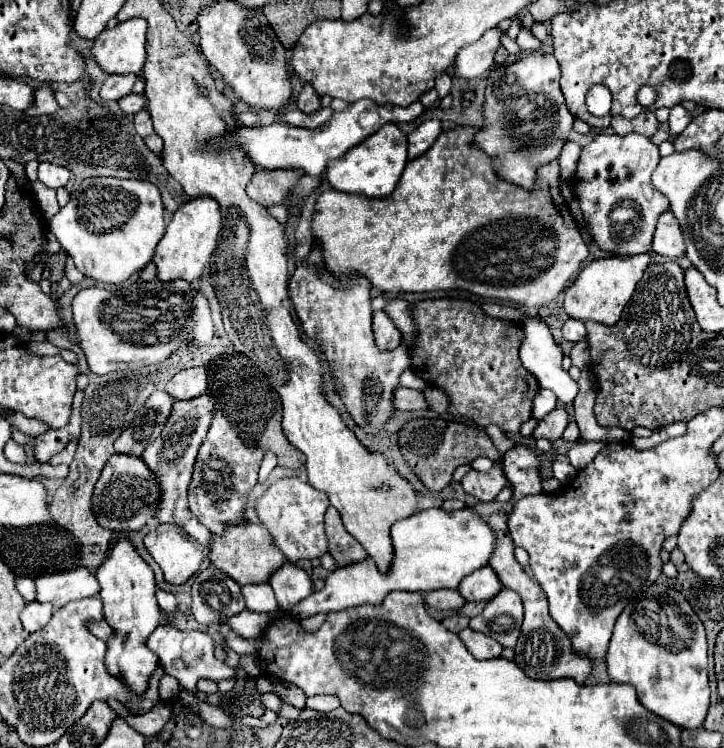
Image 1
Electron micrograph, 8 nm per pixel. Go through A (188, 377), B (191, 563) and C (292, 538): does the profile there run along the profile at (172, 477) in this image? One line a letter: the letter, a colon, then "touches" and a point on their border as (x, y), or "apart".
A: touches (191, 398)
B: touches (185, 531)
C: apart

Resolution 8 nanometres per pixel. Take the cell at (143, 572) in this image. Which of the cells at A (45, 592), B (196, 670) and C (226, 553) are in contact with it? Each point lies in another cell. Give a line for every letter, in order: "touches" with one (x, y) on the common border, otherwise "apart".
A: touches (98, 583)
B: touches (149, 648)
C: apart

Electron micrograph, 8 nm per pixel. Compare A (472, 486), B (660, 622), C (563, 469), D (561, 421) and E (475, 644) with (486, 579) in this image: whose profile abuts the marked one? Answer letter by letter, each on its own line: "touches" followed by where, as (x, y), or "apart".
A: apart
B: apart
C: apart
D: apart
E: apart

